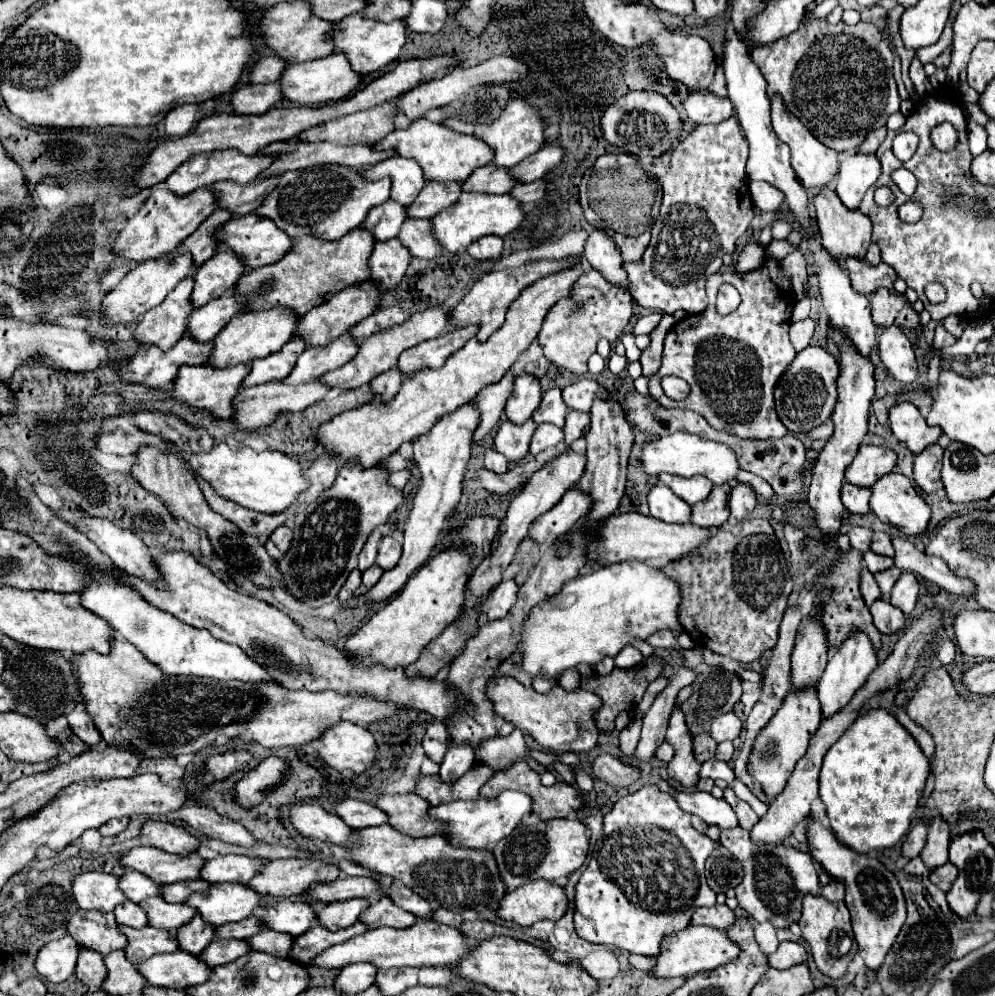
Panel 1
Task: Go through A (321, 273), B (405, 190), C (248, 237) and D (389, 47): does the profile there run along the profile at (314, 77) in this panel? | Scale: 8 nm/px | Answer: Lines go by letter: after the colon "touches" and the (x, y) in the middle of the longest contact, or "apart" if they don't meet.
A: apart
B: apart
C: apart
D: touches (349, 62)

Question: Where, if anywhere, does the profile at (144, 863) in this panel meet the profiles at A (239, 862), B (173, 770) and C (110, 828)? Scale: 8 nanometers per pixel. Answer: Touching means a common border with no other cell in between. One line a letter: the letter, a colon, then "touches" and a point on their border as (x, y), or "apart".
A: touches (202, 869)
B: apart
C: apart

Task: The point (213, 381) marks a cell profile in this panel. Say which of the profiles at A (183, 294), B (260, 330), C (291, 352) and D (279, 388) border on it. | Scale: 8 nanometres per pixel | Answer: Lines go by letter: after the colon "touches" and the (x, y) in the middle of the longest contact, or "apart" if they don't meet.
A: apart
B: touches (227, 366)
C: touches (248, 375)
D: touches (234, 399)

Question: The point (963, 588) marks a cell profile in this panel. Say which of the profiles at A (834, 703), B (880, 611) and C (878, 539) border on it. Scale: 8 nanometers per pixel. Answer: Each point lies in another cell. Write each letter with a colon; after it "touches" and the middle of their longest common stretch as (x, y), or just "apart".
A: apart
B: apart
C: touches (892, 545)

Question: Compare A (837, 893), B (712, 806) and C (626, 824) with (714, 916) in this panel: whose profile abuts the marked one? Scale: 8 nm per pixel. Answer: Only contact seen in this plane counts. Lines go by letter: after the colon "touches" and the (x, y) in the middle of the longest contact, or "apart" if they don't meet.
A: apart
B: apart
C: touches (700, 907)

